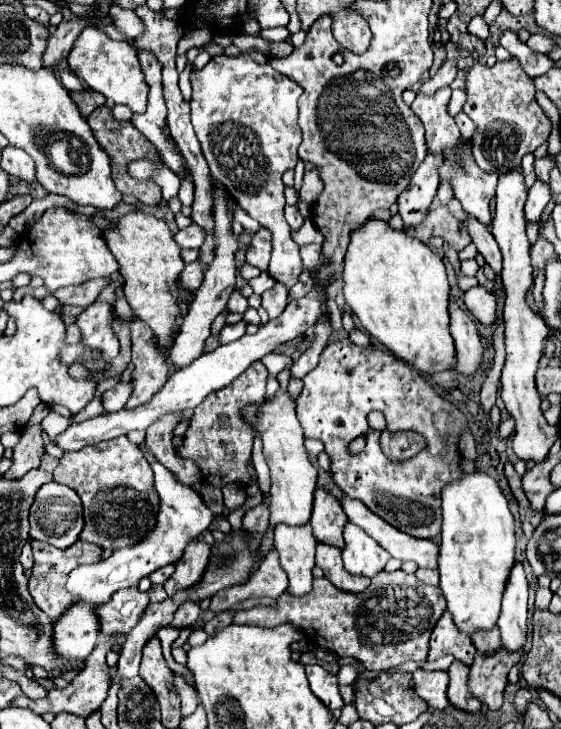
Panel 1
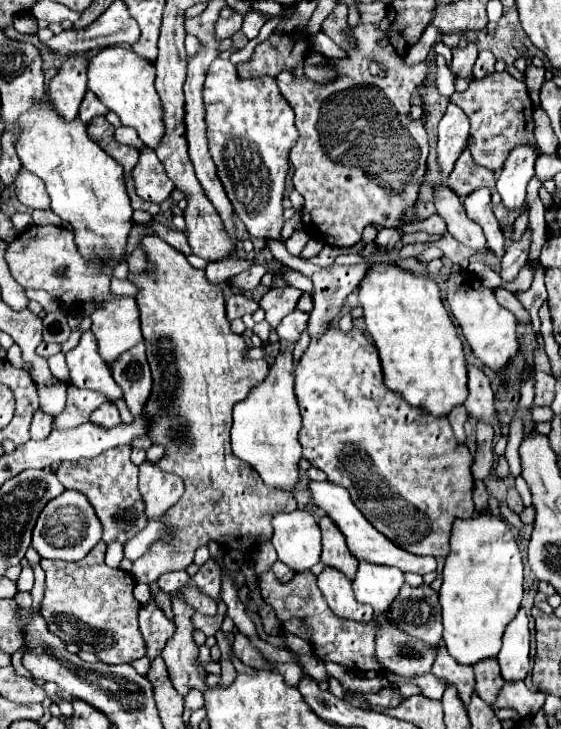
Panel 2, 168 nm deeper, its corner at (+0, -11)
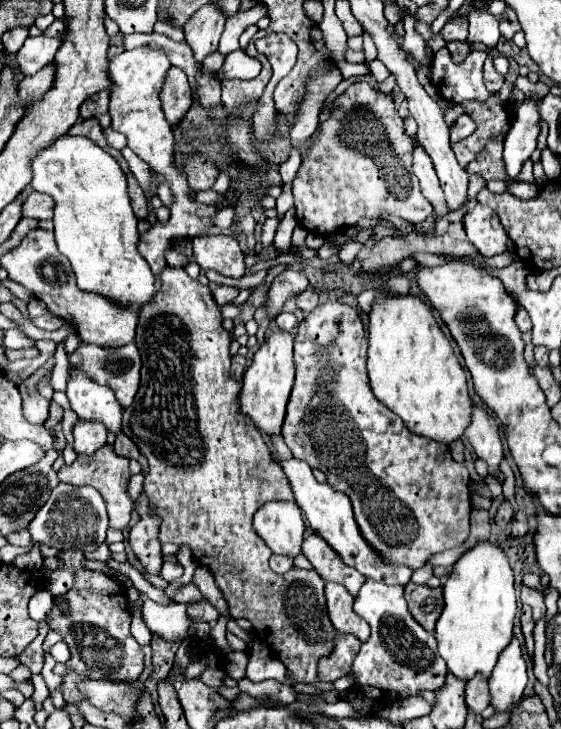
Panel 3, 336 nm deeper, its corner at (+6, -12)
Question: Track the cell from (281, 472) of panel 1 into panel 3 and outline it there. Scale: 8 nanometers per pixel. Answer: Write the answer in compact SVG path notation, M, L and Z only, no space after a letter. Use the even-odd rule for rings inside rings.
M274 332L254 354L252 364L246 368L242 378L242 390L238 394L240 412L250 418L258 432L268 434L270 438L282 432L288 396L294 384L294 360L292 360L294 338L290 332Z

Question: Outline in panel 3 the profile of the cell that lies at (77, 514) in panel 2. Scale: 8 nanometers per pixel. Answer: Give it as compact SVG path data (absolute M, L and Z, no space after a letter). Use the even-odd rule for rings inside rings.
M58 484L50 494L50 500L38 510L34 520L28 524L28 532L34 542L52 546L60 552L64 550L80 550L84 554L92 554L104 540L108 530L108 516L102 496L92 486L72 486Z

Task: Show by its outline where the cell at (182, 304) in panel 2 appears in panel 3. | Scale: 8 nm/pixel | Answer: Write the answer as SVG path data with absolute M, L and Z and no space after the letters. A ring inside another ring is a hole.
M172 266L160 272L160 280L162 286L154 300L140 308L136 346L142 356L142 380L132 406L124 410L122 418L122 432L148 460L150 470L144 488L152 504L162 512L160 544L172 542L188 546L198 564L208 566L214 574L230 606L230 616L250 620L258 638L276 652L294 680L316 684L320 682L318 660L330 654L334 640L334 626L326 612L324 580L318 572L296 566L278 576L268 566L268 558L272 556L270 548L252 528L252 516L262 504L270 500L294 502L294 492L280 464L272 458L262 434L238 412L240 384L228 376L232 338L222 328L220 308L210 296L208 286L190 278L184 268Z

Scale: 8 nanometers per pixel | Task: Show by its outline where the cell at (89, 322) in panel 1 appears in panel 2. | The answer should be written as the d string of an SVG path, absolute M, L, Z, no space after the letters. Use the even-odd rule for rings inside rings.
M92 331L82 333L78 347L66 353L66 363L68 363L70 379L74 387L98 391L110 403L122 399L122 391L112 379L106 361L100 359L96 351L96 339L92 339Z

